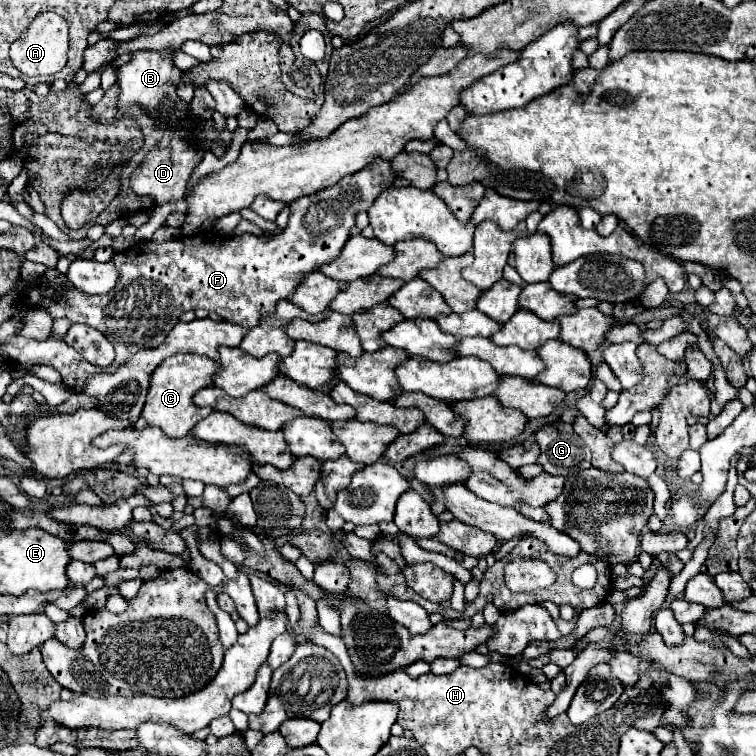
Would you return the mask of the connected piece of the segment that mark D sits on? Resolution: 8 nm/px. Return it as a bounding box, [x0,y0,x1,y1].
[129,130,203,206]

